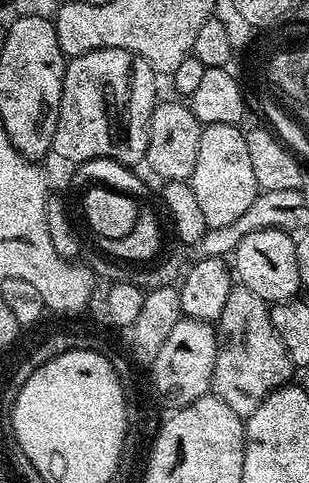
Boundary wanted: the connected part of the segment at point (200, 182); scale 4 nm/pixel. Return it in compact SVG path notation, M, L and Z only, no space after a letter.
M211 124L202 129L191 185L195 200L199 200L206 227L223 228L224 225L234 223L251 207L259 193L259 187L247 153L245 130L240 125Z

